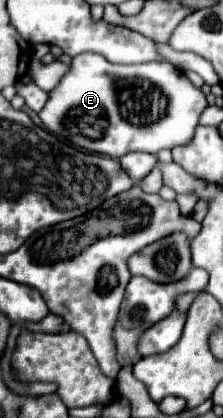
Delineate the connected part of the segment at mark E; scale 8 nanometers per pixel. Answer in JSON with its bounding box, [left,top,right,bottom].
[38,53,206,159]

